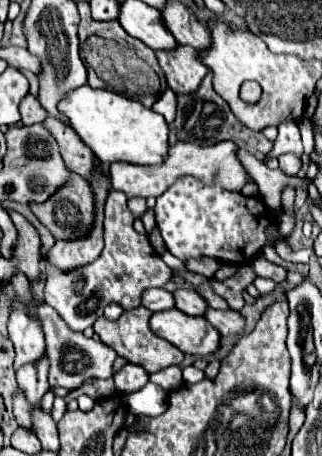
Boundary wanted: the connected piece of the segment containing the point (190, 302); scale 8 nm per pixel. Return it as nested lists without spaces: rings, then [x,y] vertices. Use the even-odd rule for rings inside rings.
[[[178,289],[174,291],[176,297],[176,309],[188,313],[188,315],[204,315],[210,307],[208,301],[194,289]]]

